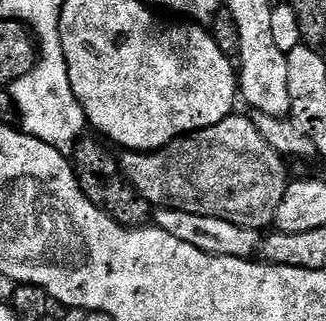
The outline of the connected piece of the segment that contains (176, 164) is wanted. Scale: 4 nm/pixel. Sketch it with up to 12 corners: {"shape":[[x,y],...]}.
{"shape":[[249,116],[122,153],[150,207],[264,231],[286,159]]}

